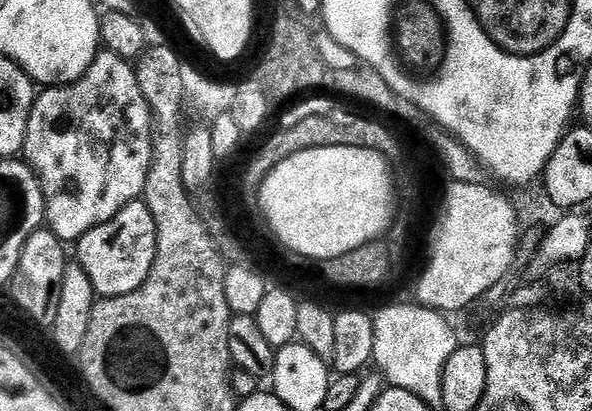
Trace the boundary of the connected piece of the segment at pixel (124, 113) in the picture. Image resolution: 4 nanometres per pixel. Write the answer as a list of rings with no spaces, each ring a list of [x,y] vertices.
[[[103,49],[93,61],[93,65],[77,82],[65,87],[48,87],[36,94],[35,104],[29,113],[29,125],[25,129],[25,141],[21,155],[43,187],[43,196],[47,206],[46,226],[65,245],[74,244],[85,233],[89,233],[89,229],[97,229],[97,225],[105,225],[105,221],[117,217],[117,213],[122,207],[136,202],[142,196],[145,174],[145,104],[143,96],[139,93],[139,82],[135,73],[136,68],[128,60]]]

